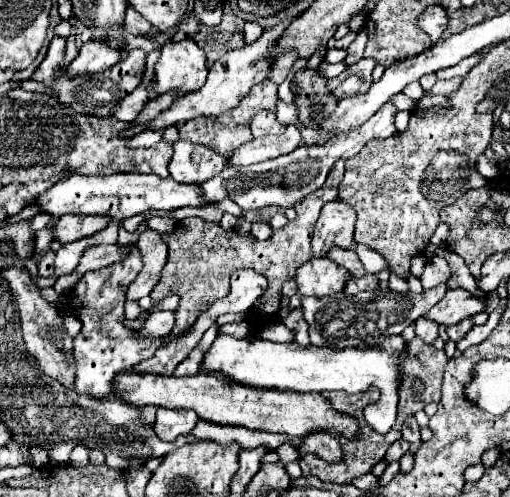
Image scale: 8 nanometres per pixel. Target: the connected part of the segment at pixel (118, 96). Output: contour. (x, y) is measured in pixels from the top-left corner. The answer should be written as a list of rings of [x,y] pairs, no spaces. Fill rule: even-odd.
[[[55,36],[49,44],[49,50],[47,50],[43,62],[33,72],[31,80],[41,82],[47,88],[51,88],[51,94],[61,104],[73,106],[81,114],[111,116],[113,106],[119,104],[119,100],[123,100],[123,96],[127,96],[141,82],[143,70],[145,70],[145,52],[143,50],[127,50],[127,54],[123,56],[123,60],[119,64],[115,64],[113,68],[109,68],[105,72],[97,72],[91,76],[67,76],[67,66],[63,66],[63,58],[65,58],[65,38]]]

